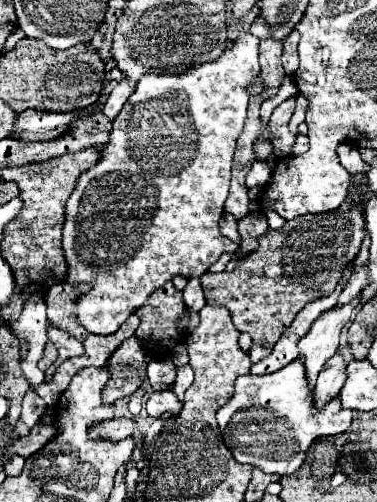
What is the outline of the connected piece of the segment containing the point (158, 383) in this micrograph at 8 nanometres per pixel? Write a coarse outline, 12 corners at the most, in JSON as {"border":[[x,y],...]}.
{"border":[[168,357],[152,359],[148,379],[154,391],[172,389],[176,365]]}

